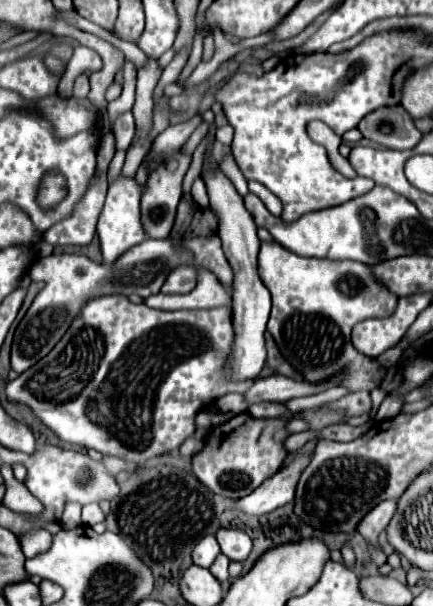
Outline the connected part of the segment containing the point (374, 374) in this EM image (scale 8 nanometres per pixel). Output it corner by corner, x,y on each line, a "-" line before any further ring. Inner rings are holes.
263,242
259,250
259,276
273,298
267,330
275,338
283,358
309,384
321,384
329,376
345,376
339,386
371,392
380,386
387,369
376,359
353,348
351,330
367,318
383,318
395,310
397,296
361,262
303,258
277,242

